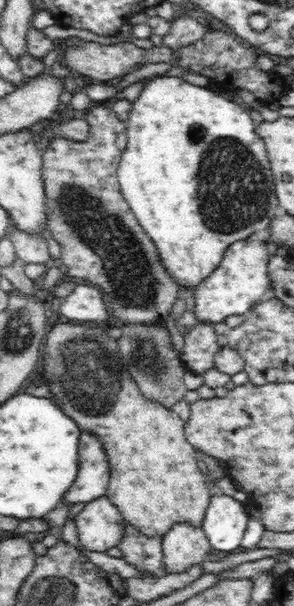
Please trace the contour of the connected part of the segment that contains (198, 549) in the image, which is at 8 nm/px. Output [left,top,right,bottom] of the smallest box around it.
[162,524,211,574]

